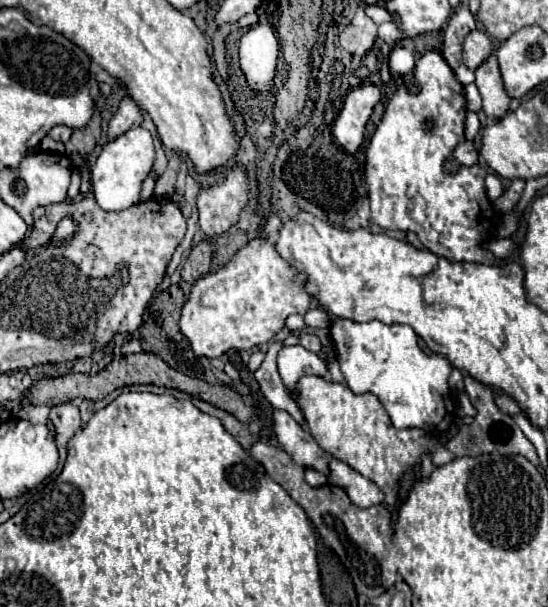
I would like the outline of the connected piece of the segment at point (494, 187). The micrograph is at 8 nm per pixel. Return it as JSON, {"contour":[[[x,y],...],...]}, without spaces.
{"contour":[[[490,173],[485,178],[486,194],[491,201],[496,200],[504,192],[501,180],[498,176]]]}

